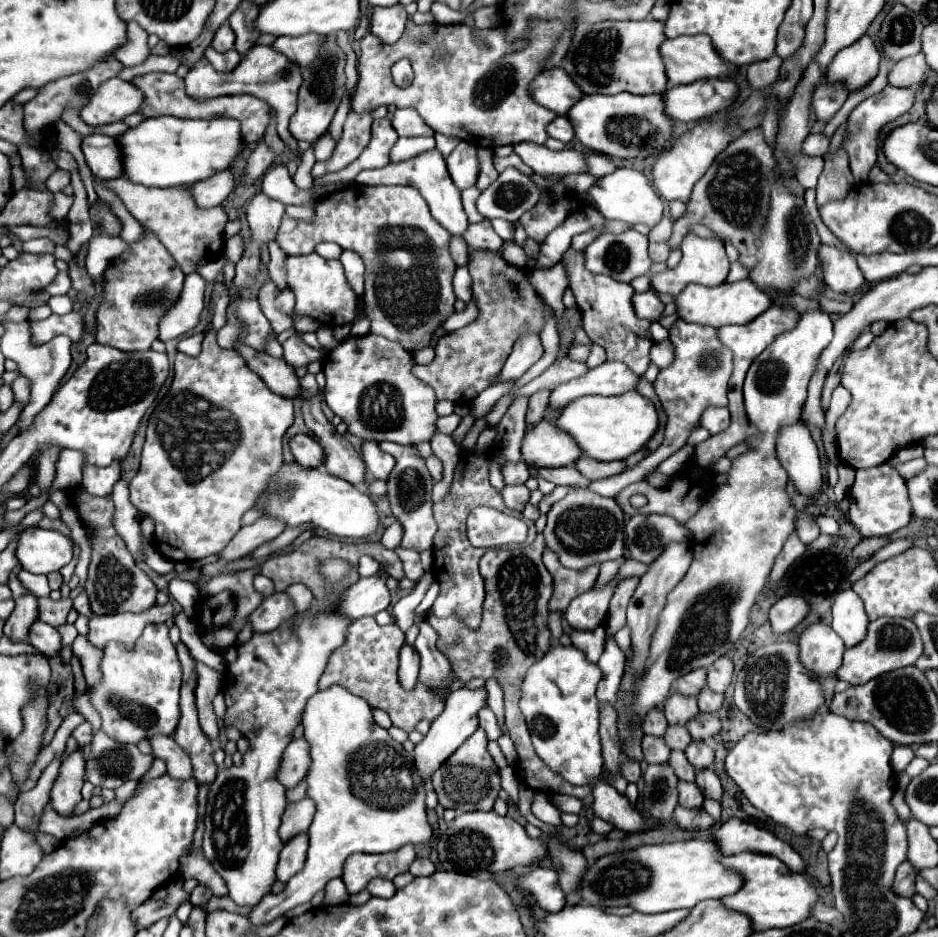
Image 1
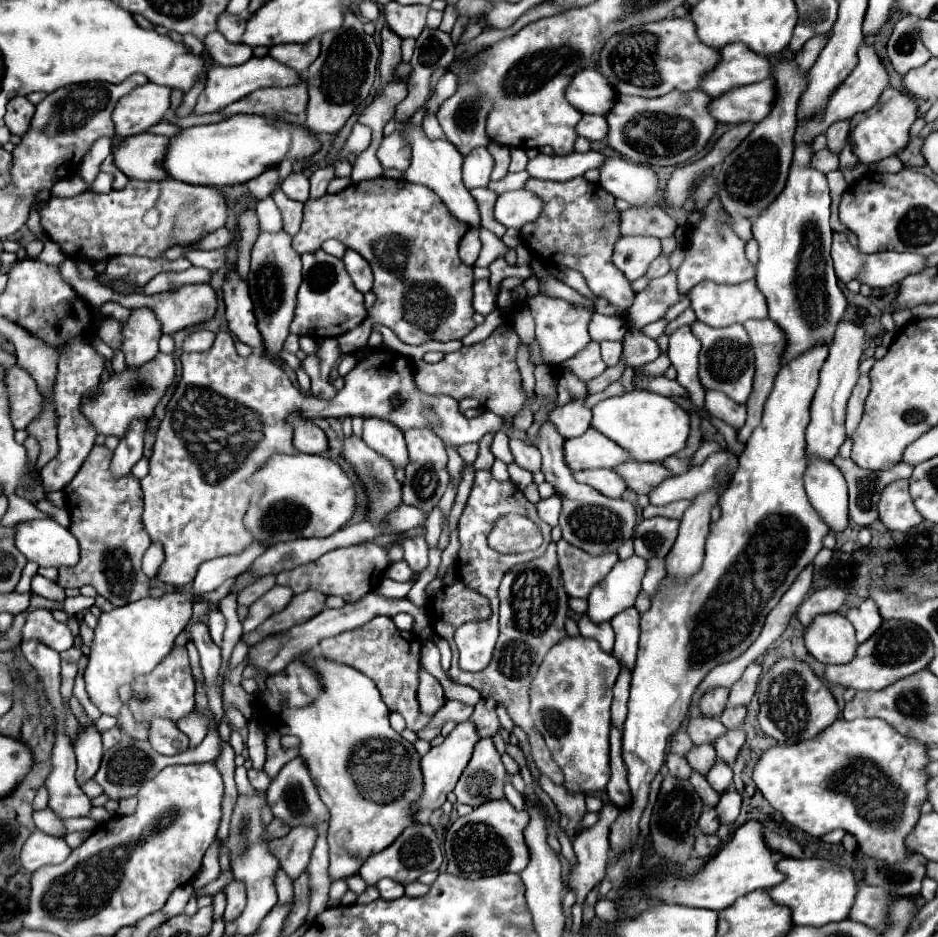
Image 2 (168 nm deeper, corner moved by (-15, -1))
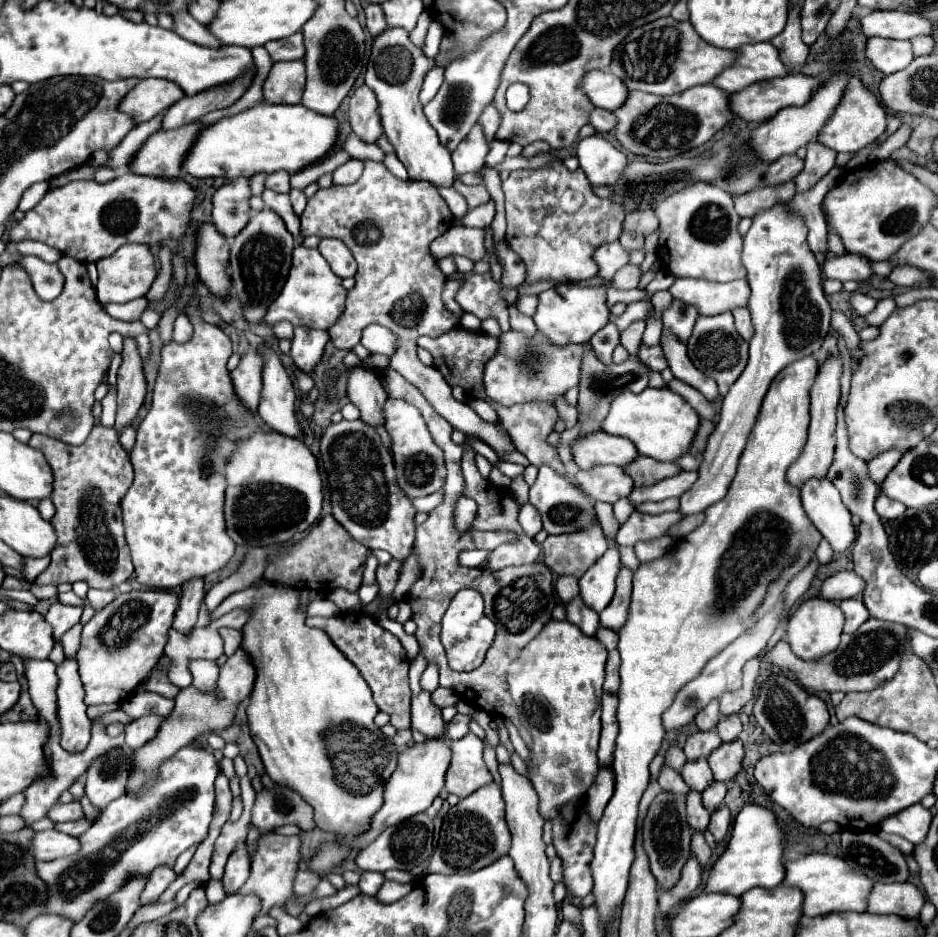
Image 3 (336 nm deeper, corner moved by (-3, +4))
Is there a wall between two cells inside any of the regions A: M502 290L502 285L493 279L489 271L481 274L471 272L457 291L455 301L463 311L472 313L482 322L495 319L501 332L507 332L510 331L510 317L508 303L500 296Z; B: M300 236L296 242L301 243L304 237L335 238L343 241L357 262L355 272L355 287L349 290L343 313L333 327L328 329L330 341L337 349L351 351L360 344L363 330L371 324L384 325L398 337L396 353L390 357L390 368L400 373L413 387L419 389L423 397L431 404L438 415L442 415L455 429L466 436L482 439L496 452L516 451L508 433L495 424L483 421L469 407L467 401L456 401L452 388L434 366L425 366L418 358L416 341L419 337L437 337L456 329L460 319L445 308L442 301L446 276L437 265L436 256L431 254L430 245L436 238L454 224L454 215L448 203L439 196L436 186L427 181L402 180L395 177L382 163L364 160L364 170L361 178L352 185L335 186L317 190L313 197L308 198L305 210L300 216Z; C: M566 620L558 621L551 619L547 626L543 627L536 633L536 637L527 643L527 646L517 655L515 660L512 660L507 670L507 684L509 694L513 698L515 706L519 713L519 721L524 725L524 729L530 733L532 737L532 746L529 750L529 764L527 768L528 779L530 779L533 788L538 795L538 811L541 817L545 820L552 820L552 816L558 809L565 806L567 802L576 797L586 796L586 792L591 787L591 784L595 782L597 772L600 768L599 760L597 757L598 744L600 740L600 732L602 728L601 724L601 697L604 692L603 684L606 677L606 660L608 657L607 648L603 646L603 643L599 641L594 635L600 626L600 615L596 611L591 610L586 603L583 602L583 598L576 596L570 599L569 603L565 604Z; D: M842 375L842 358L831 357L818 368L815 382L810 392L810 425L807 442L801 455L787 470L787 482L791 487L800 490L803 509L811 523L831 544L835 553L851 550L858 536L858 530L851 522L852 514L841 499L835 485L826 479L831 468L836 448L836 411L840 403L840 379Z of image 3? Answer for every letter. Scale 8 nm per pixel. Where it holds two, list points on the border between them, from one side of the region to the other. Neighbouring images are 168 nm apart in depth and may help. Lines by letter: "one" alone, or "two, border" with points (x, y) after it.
A: one
B: one
C: two, border (565, 620), (572, 622), (584, 634), (594, 636)
D: two, border (825, 478), (811, 477), (802, 485), (800, 490)

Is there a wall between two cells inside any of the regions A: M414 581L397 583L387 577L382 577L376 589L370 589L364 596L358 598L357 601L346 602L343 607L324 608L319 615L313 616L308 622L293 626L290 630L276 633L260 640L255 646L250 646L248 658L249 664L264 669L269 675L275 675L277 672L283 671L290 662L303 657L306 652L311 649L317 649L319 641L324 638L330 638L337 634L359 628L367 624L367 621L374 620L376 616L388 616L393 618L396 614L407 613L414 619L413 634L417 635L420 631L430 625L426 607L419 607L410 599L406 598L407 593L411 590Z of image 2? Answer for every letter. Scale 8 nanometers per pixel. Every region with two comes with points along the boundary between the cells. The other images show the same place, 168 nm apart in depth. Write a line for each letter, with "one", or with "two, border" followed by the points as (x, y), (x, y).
A: two, border (375, 591), (391, 597), (405, 598)

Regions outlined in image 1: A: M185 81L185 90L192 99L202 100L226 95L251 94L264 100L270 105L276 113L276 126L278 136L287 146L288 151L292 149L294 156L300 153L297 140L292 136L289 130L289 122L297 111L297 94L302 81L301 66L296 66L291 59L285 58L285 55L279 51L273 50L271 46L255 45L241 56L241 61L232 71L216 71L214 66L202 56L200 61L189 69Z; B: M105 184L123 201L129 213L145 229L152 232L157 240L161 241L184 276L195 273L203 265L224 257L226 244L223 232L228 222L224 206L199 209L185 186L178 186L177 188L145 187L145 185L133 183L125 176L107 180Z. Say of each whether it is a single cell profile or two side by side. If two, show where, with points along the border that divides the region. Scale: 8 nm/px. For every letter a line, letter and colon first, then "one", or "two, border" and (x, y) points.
A: one
B: one

